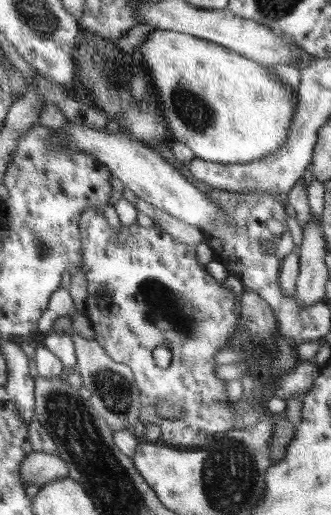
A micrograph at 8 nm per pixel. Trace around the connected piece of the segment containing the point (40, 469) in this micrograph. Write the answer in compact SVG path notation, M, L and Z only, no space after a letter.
M33 452L21 465L21 481L26 485L42 486L67 475L68 466L56 454Z

